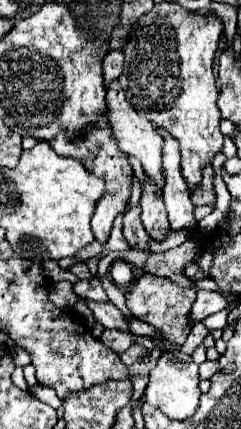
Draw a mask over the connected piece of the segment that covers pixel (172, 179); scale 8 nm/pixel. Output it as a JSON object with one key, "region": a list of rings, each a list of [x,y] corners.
{"region":[[[156,128],[156,132],[164,138],[162,146],[162,168],[166,174],[166,184],[162,186],[164,204],[170,220],[170,228],[194,228],[194,206],[190,202],[190,190],[186,188],[186,182],[182,180],[182,168],[180,168],[180,156],[178,156],[178,140],[174,140],[168,132],[162,132],[162,128]]]}

